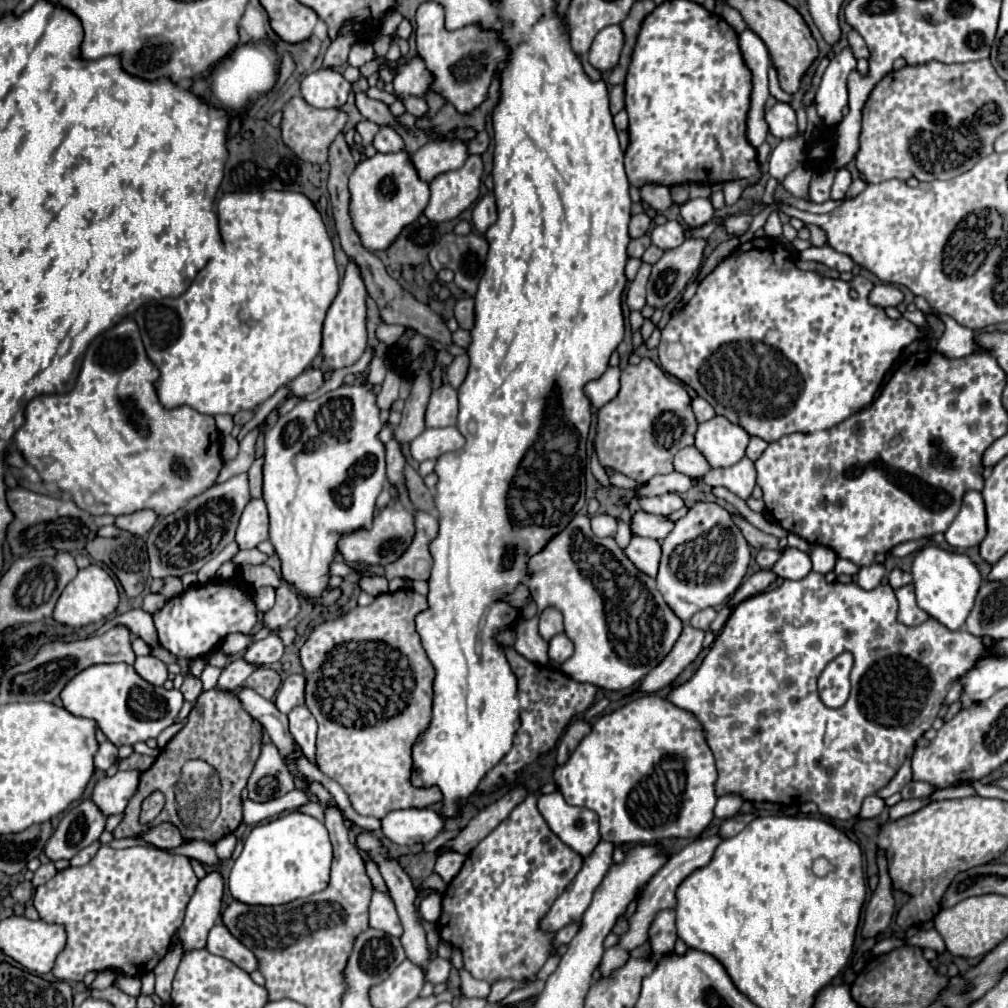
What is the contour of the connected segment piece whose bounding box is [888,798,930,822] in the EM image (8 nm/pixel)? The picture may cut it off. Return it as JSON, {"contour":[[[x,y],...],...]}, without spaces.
{"contour":[[[920,798],[920,800],[902,800],[902,802],[898,802],[896,806],[890,808],[890,812],[888,812],[888,822],[900,820],[900,818],[904,818],[904,816],[908,816],[908,814],[914,814],[916,810],[920,810],[920,808],[926,806],[928,802],[930,802],[928,798]]]}

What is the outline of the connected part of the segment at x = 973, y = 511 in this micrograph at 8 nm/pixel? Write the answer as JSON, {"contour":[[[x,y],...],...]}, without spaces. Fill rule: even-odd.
{"contour":[[[978,490],[966,492],[962,506],[944,536],[952,548],[970,548],[982,542],[986,536],[986,512],[982,494]]]}

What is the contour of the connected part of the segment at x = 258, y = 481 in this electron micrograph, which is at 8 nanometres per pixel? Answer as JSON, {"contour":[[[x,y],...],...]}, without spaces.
{"contour":[[[262,458],[254,460],[254,464],[248,470],[248,482],[250,482],[250,496],[252,500],[262,496]]]}

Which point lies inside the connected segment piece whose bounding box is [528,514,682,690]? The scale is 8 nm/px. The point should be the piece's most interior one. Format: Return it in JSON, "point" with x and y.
{"point":[621,626]}

